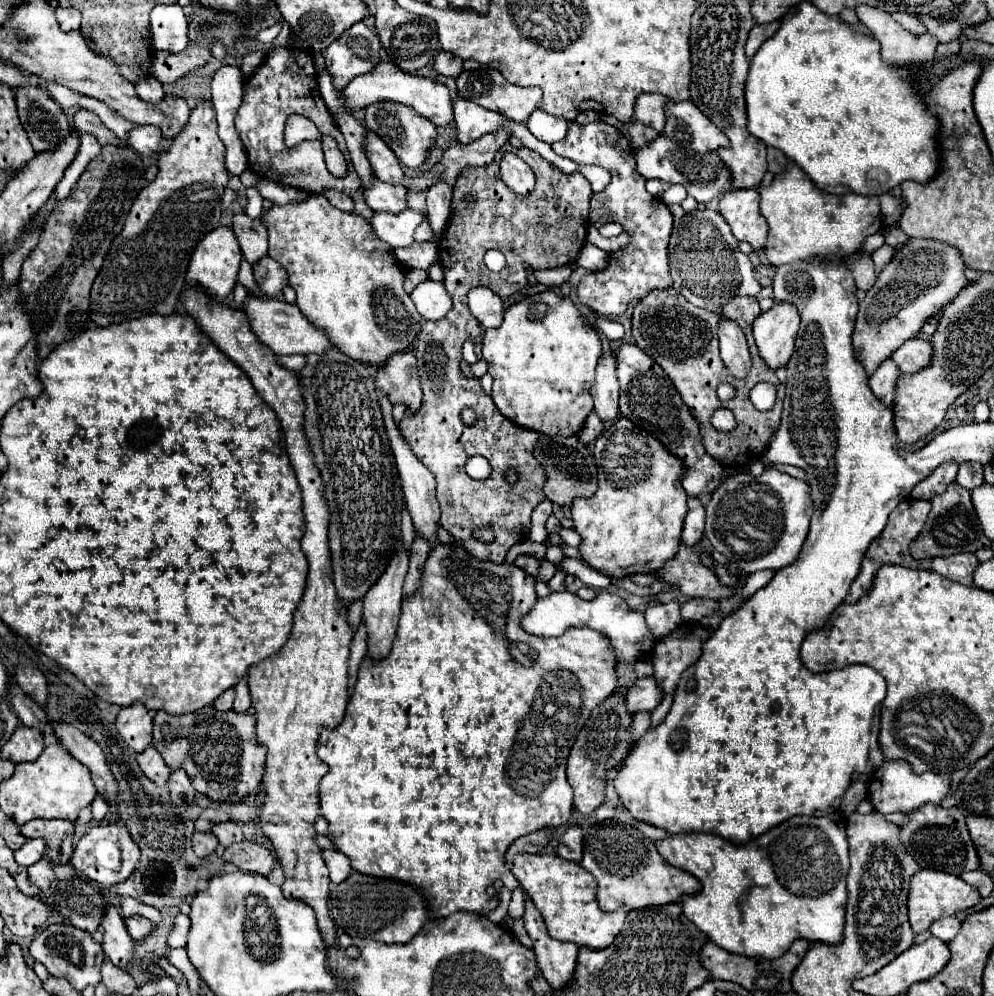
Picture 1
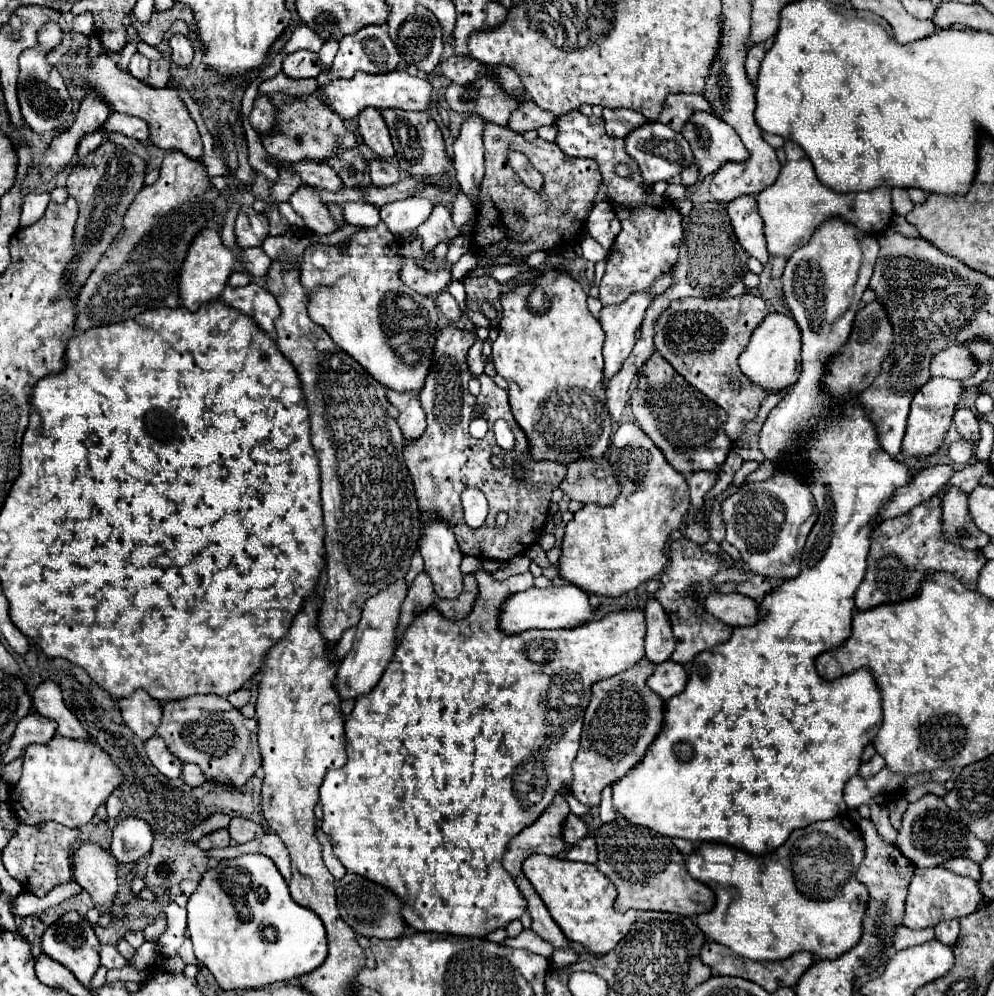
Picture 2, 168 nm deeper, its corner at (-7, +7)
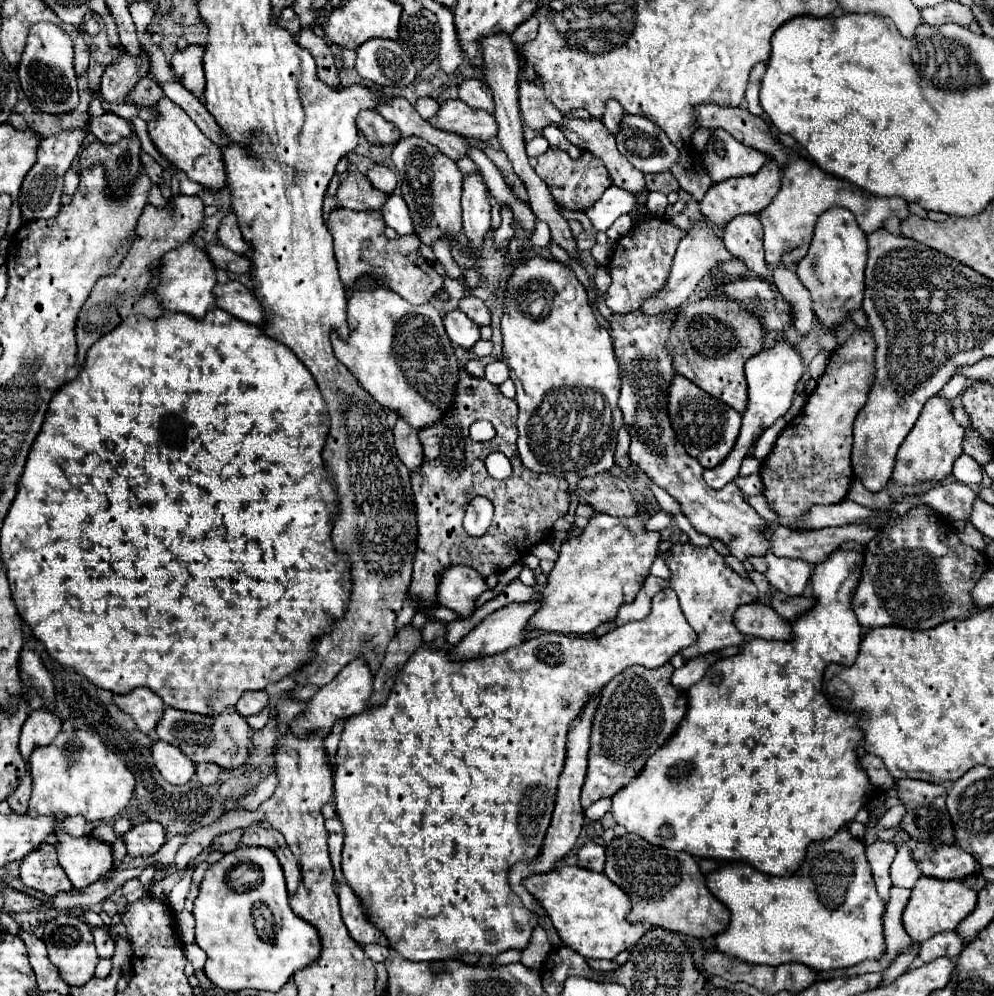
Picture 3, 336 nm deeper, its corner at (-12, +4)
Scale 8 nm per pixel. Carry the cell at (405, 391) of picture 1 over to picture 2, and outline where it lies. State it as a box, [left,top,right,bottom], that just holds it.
[386,390,426,442]

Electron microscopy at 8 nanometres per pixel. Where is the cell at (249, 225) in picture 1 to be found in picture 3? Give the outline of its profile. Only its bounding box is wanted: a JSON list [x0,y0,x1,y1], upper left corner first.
[219,211,251,253]

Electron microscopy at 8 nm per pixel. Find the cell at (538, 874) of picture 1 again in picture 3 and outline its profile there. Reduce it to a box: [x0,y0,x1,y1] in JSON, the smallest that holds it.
[523,865,645,959]

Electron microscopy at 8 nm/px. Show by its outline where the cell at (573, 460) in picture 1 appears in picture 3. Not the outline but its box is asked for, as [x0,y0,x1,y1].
[577,473,637,517]

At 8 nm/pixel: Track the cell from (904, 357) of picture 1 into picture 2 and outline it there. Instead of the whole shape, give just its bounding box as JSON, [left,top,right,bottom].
[930,346,978,380]

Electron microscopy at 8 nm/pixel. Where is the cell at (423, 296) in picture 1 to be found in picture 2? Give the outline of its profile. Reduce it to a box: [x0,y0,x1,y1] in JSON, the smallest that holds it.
[436,292,462,322]

